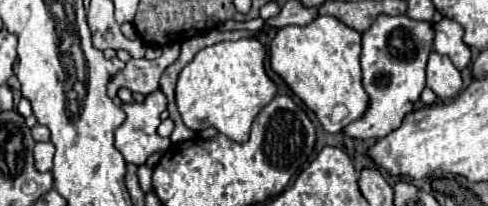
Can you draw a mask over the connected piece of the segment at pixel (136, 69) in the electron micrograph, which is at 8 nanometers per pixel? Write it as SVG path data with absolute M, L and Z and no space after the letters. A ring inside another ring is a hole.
M167 44L163 46L163 54L157 60L129 60L127 66L115 74L115 78L107 84L107 96L115 98L117 90L121 86L129 88L131 92L141 92L143 96L147 92L153 92L159 88L159 78L165 72L167 66L171 66L179 58L179 44Z

